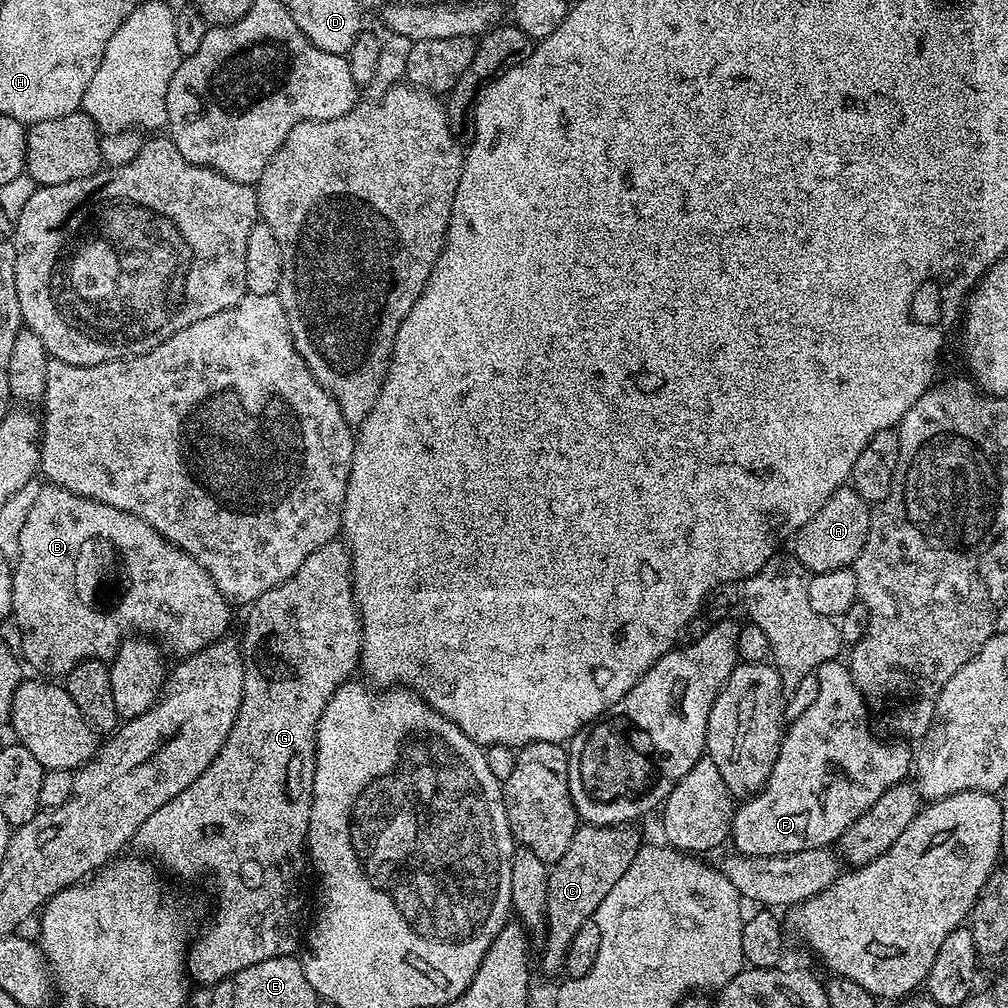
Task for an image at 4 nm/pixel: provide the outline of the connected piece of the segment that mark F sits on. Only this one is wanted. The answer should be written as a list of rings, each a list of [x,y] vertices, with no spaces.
[[[839,659],[827,660],[824,665],[817,668],[814,673],[814,679],[820,685],[816,688],[816,697],[805,706],[800,712],[800,717],[796,721],[787,725],[784,733],[784,741],[780,743],[780,753],[774,762],[774,770],[770,774],[770,778],[765,782],[763,788],[756,793],[755,796],[745,799],[743,803],[737,807],[736,817],[732,819],[731,843],[736,843],[735,851],[745,856],[779,856],[785,852],[797,852],[798,850],[810,850],[811,848],[823,848],[832,846],[839,841],[840,836],[851,824],[862,814],[866,814],[866,810],[870,810],[870,806],[874,806],[874,802],[878,802],[878,798],[882,798],[882,794],[886,794],[886,790],[890,790],[890,786],[901,783],[905,779],[904,776],[909,775],[910,769],[914,764],[914,756],[904,744],[887,744],[884,740],[879,740],[874,733],[868,728],[868,704],[865,693],[857,688],[852,680],[852,673],[847,663],[840,664]]]

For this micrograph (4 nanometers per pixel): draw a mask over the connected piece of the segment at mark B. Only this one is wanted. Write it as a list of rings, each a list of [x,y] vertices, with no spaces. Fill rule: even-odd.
[[[45,483],[43,487],[35,489],[36,497],[22,525],[18,556],[12,569],[11,619],[16,621],[18,629],[21,630],[23,663],[27,667],[29,664],[36,671],[33,673],[44,678],[60,678],[68,673],[75,664],[81,664],[83,660],[111,661],[117,650],[120,649],[120,643],[125,638],[135,636],[147,638],[159,645],[165,653],[173,652],[176,658],[183,658],[193,656],[206,646],[210,646],[215,640],[225,639],[229,635],[228,623],[232,620],[233,609],[226,597],[218,590],[218,586],[214,586],[214,578],[210,578],[208,571],[193,556],[183,552],[178,545],[171,544],[162,534],[158,534],[158,530],[154,530],[154,526],[150,526],[132,512],[123,512],[114,506],[91,500],[86,496],[79,496],[70,490],[60,488],[57,484]],[[112,572],[116,575],[116,596],[112,596]]]

